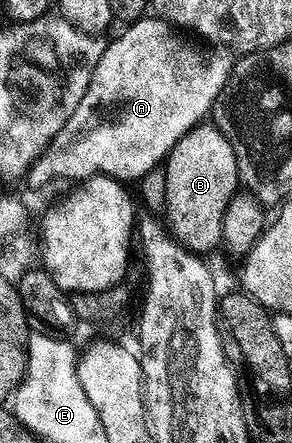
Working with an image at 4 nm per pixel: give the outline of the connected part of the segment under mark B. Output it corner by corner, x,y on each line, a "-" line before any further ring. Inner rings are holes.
198,123
175,143
163,162
167,197
164,216
174,237
186,249
213,249
221,241
223,211
238,192
237,156
227,139
212,123
-
169,216
169,221
168,217

